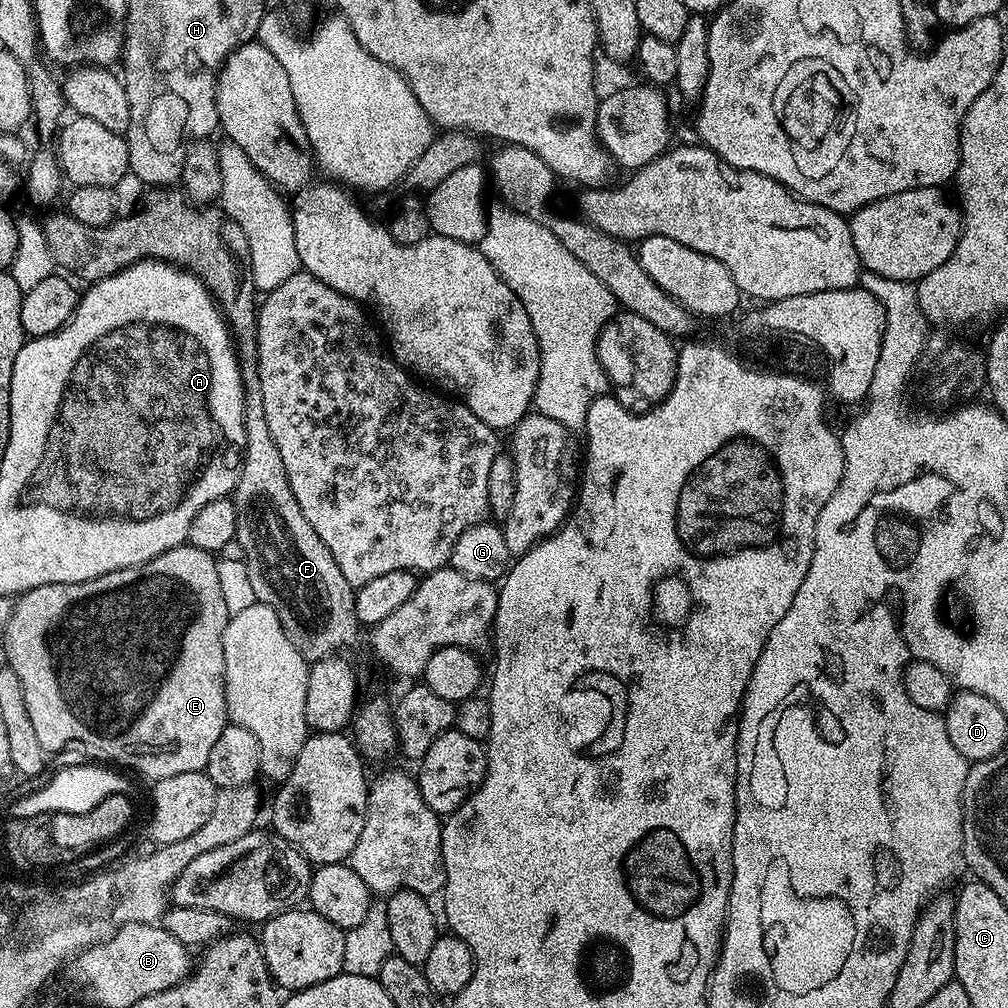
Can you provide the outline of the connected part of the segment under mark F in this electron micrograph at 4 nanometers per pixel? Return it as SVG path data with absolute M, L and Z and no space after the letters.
M156 186L145 192L148 193L137 212L132 212L129 216L121 215L106 226L91 228L78 222L78 218L69 216L64 210L46 217L42 220L42 227L52 259L59 267L61 264L65 268L61 268L65 273L73 277L81 276L84 282L110 278L123 268L135 264L137 260L166 260L178 268L183 268L185 272L194 273L208 287L212 299L219 304L228 322L240 361L240 377L244 383L245 454L232 501L236 512L236 542L242 548L241 555L247 566L248 579L257 603L265 609L276 611L276 616L280 619L279 631L284 632L286 638L290 638L298 654L302 654L309 662L335 656L344 650L340 648L346 647L356 636L356 593L353 584L346 582L342 570L338 570L338 562L334 562L334 554L330 554L326 542L322 542L322 538L314 534L314 526L306 522L306 514L302 514L298 498L294 498L294 490L290 490L290 478L286 478L282 454L278 454L278 446L274 444L270 434L270 426L266 426L266 410L262 406L262 386L256 365L258 289L252 277L250 246L246 242L246 234L242 234L242 226L238 226L234 218L227 216L223 208L194 204L179 187Z

